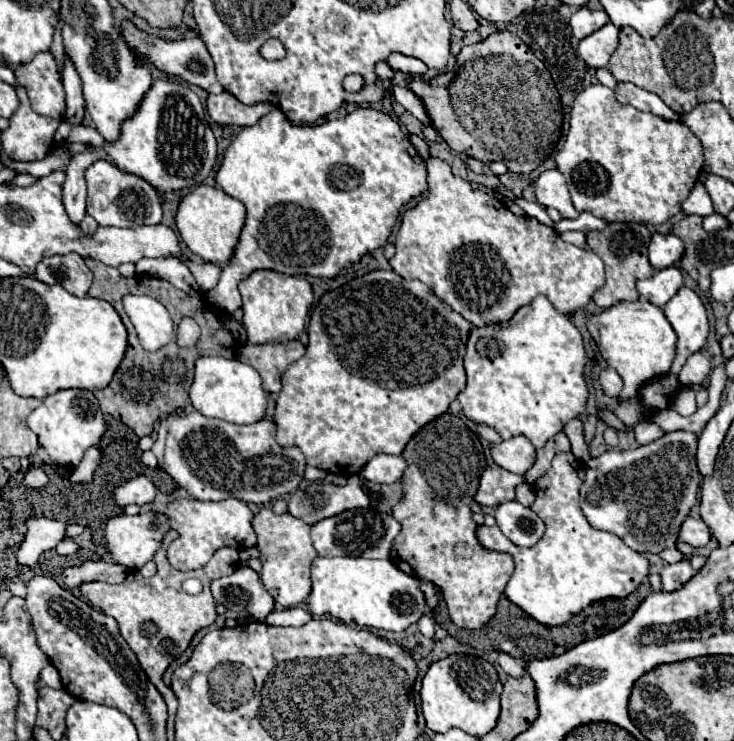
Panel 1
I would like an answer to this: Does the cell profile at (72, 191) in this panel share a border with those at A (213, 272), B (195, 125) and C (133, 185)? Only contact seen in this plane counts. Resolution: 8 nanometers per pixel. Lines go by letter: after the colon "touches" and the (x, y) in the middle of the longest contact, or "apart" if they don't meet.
A: apart
B: touches (100, 148)
C: touches (85, 181)

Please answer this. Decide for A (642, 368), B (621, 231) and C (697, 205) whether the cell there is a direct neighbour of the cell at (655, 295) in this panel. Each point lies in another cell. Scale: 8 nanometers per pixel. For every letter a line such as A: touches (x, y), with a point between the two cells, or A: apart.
A: touches (650, 302)
B: touches (640, 279)
C: apart

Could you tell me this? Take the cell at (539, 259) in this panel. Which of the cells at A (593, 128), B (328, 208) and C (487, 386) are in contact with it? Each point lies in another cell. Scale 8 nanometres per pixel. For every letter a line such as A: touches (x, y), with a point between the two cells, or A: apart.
A: apart
B: touches (427, 179)
C: touches (523, 306)

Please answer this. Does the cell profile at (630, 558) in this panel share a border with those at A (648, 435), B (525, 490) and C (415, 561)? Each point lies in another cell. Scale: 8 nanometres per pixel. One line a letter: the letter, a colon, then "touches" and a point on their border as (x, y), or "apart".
A: apart
B: touches (534, 495)
C: touches (498, 552)

